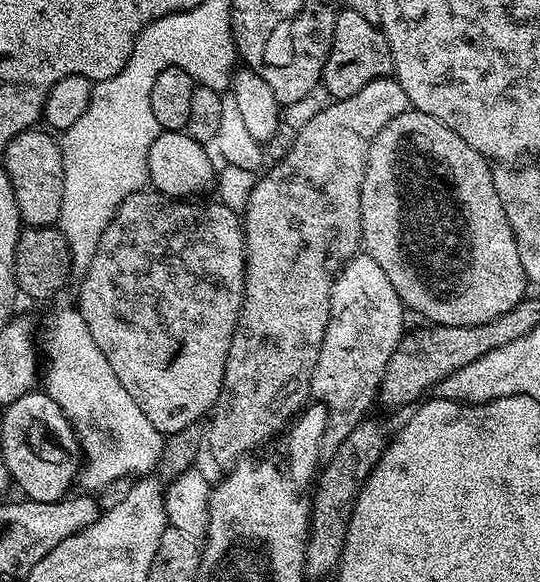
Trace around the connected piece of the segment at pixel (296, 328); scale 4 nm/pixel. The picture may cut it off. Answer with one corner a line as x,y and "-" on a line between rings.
384,78
369,82
369,86
361,86
357,94
335,100
328,108
327,105
320,107
308,124
296,131
296,142
289,154
274,165
272,172
264,171
256,179
247,207
241,212
247,251
243,310
229,346
223,385
215,407
209,413
211,425
207,428
207,436
205,432
205,448
207,444
212,458
223,470
250,457
254,448
269,443
275,435
278,437
308,403
311,371
317,362
317,354
321,354
321,342
329,320
331,281
340,265
361,248
361,186
369,150
377,134
408,108
407,95
398,80

